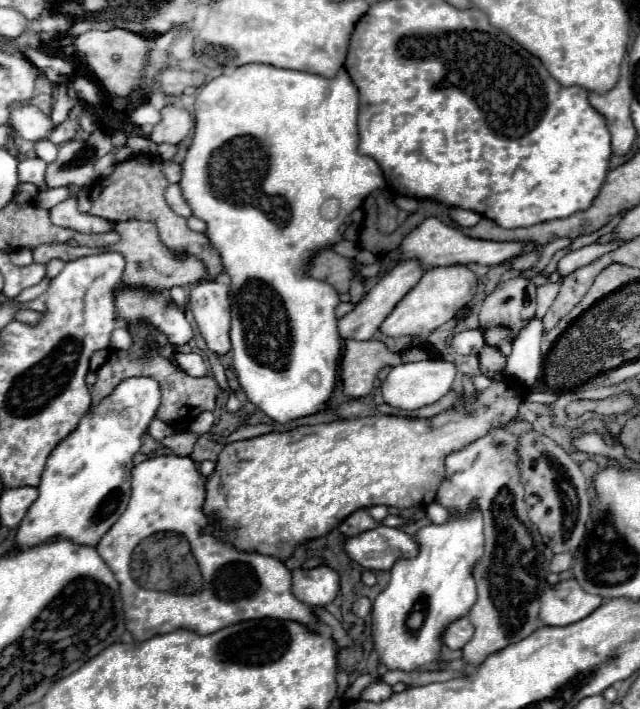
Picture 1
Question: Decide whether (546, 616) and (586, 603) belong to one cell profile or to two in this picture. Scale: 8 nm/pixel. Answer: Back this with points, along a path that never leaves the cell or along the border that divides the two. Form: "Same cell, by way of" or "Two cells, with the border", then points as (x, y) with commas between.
Same cell, by way of (574, 615)

